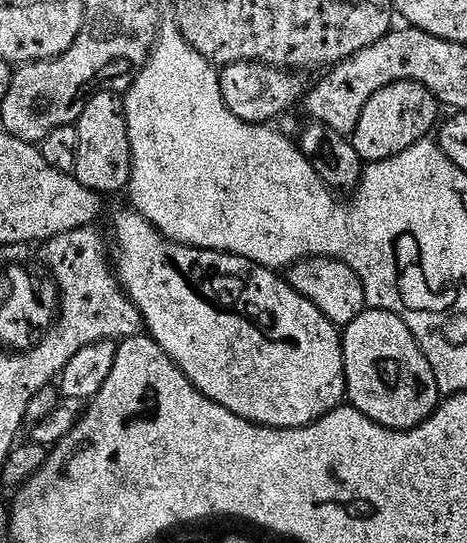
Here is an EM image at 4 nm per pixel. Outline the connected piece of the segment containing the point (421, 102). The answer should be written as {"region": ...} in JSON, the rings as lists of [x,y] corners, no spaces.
{"region":[[[415,81],[390,84],[368,101],[351,141],[364,163],[386,161],[427,138],[430,129],[434,129],[439,122],[438,109],[440,110],[440,102],[422,84]]]}

